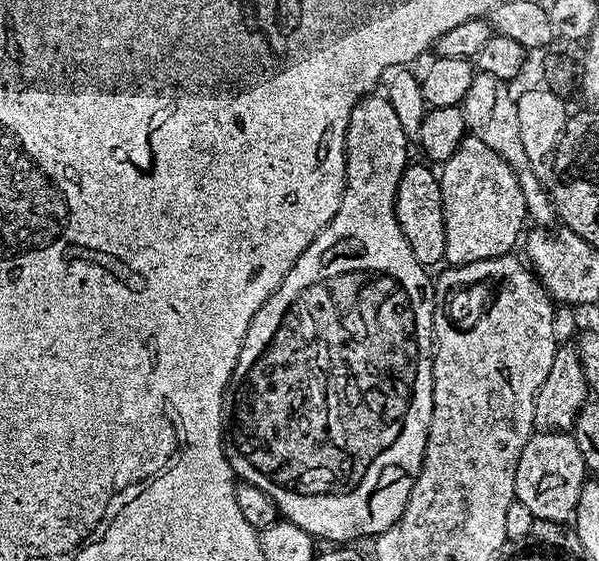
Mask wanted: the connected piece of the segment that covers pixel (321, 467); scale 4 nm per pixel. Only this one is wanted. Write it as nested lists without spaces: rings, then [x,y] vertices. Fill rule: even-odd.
[[[375,92],[367,94],[352,108],[352,116],[346,129],[346,187],[336,216],[304,248],[304,252],[292,264],[284,276],[280,288],[268,296],[268,300],[252,316],[236,368],[226,385],[224,414],[228,419],[228,437],[224,442],[226,458],[242,482],[260,488],[276,504],[279,515],[285,521],[298,525],[315,539],[331,538],[334,544],[346,544],[349,538],[362,538],[365,534],[377,536],[401,519],[408,504],[408,496],[414,481],[422,471],[422,457],[426,451],[426,437],[432,420],[432,368],[434,367],[434,294],[436,282],[429,278],[427,267],[412,256],[412,248],[404,236],[394,211],[398,185],[408,165],[406,159],[408,139],[400,128],[399,117],[386,96]]]

